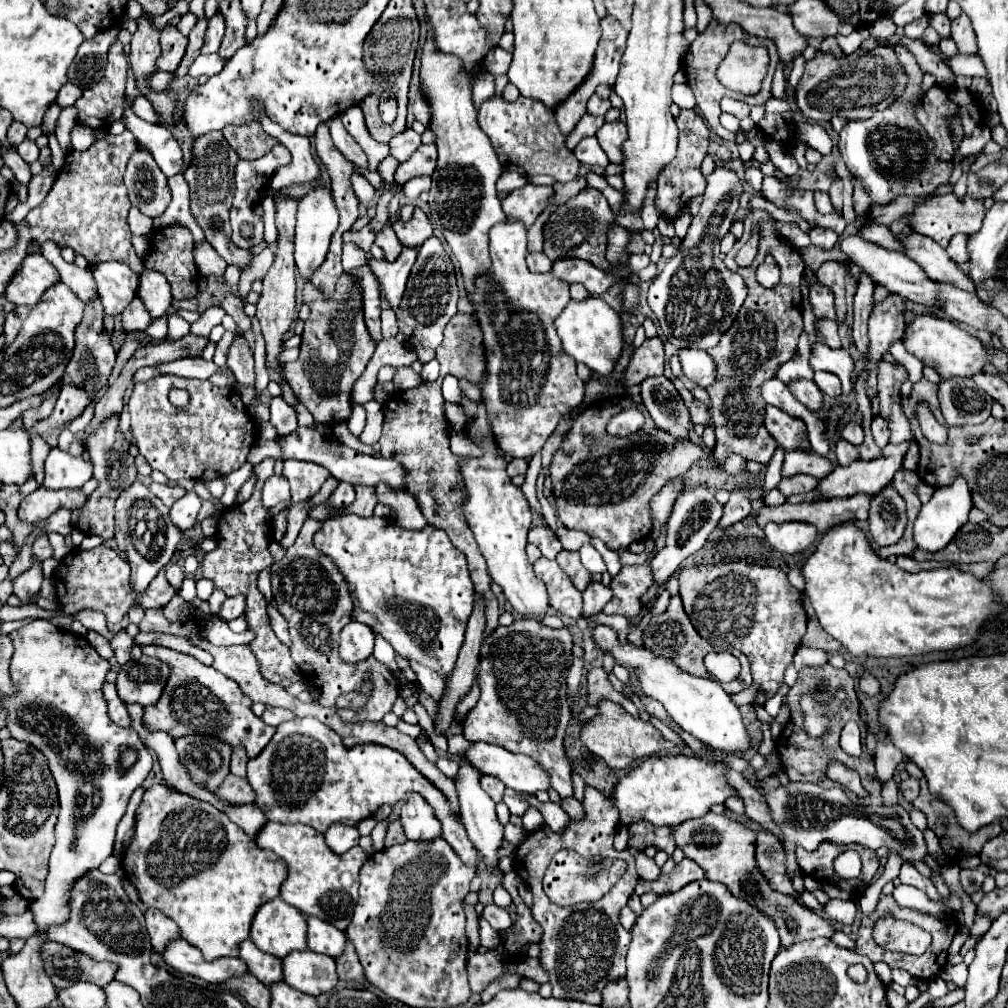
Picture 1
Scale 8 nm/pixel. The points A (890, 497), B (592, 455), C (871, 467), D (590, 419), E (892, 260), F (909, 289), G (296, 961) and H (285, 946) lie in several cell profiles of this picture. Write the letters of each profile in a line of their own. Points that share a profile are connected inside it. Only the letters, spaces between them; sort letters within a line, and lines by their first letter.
A
B D
C
E F
G
H

